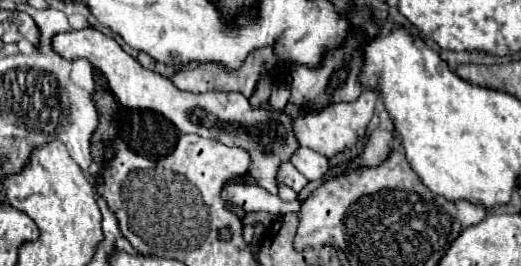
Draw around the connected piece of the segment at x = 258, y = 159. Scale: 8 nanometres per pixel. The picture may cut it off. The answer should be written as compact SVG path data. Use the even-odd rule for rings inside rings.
M81 29L81 31L55 35L53 47L61 57L89 59L93 67L103 71L103 75L109 81L109 89L113 91L113 95L123 107L157 111L169 121L173 121L173 125L181 133L195 133L201 137L221 141L223 145L229 147L245 149L251 157L251 167L249 167L251 177L255 177L255 181L271 193L275 193L279 187L277 181L279 165L289 161L291 155L299 149L299 141L293 133L293 119L289 119L285 111L273 111L273 109L265 111L263 107L253 107L249 99L243 97L241 93L209 91L209 93L195 95L189 91L181 91L171 83L171 79L141 67L137 59L125 53L113 37L97 29Z

